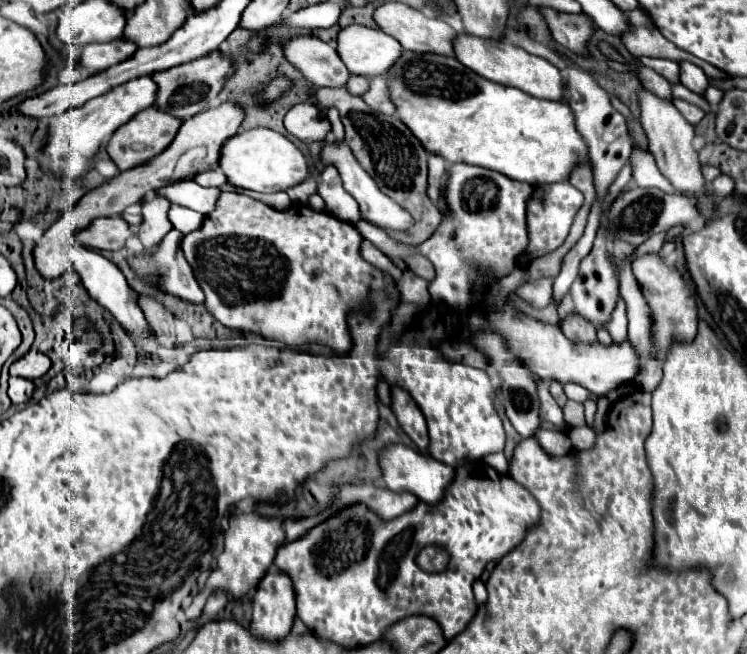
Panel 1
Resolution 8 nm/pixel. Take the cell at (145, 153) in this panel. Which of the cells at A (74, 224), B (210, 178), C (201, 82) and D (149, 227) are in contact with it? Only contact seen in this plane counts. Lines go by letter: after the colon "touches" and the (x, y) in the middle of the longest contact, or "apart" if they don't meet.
A: touches (155, 155)
B: apart
C: touches (167, 113)
D: apart

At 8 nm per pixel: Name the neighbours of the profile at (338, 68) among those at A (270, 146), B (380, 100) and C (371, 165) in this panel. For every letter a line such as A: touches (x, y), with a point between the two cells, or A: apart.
A: apart
B: apart
C: touches (330, 87)

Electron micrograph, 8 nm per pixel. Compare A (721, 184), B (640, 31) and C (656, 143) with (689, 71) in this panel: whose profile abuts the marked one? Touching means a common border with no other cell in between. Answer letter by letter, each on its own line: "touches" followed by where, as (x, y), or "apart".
A: apart
B: touches (697, 66)
C: apart

